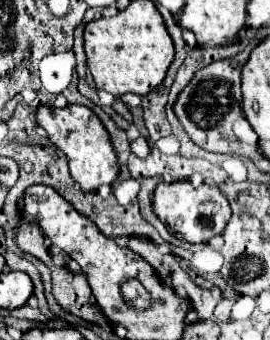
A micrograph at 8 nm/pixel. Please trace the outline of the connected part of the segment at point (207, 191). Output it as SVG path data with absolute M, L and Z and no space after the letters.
M189 180L157 184L153 194L153 210L161 222L167 222L167 226L177 238L183 238L185 242L191 244L199 244L199 242L205 244L209 238L221 234L231 218L229 202L217 186L201 184L199 188L193 188Z

